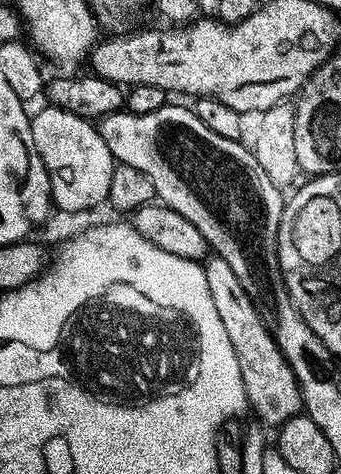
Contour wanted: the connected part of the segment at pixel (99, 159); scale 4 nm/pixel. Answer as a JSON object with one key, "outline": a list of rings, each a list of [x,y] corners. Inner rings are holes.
{"outline":[[[44,105],[37,115],[31,116],[31,121],[34,145],[38,149],[38,157],[42,157],[42,165],[50,181],[51,202],[55,206],[57,203],[64,211],[88,211],[100,202],[103,204],[110,193],[114,160],[110,149],[106,149],[106,141],[102,141],[99,130],[89,120],[51,105]]]}

